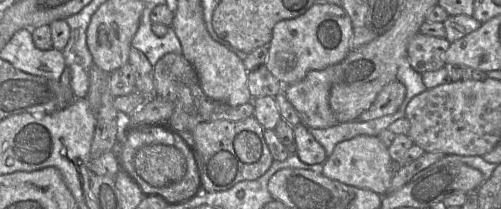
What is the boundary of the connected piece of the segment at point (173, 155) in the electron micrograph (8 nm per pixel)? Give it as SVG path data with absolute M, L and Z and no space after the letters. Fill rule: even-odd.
M146 145L135 157L137 173L150 185L166 187L179 182L187 170L182 152L169 145Z

